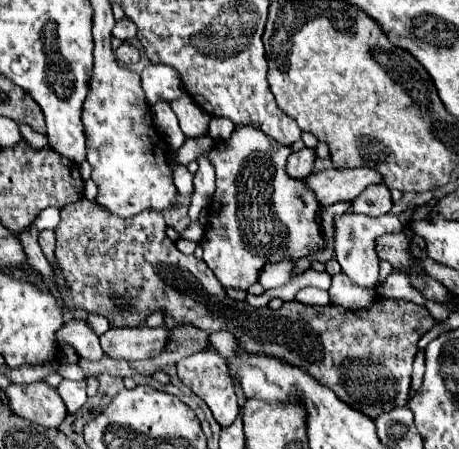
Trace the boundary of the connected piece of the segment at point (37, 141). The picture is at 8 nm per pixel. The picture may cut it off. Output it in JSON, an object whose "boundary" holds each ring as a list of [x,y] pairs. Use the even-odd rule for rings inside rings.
{"boundary":[[[18,123],[18,127],[20,127],[20,133],[22,133],[22,137],[32,145],[32,147],[36,147],[36,149],[42,149],[42,147],[48,147],[48,141],[46,141],[46,137],[44,135],[40,135],[40,133],[34,133],[30,127],[26,127],[26,125],[22,125],[22,123]]]}

